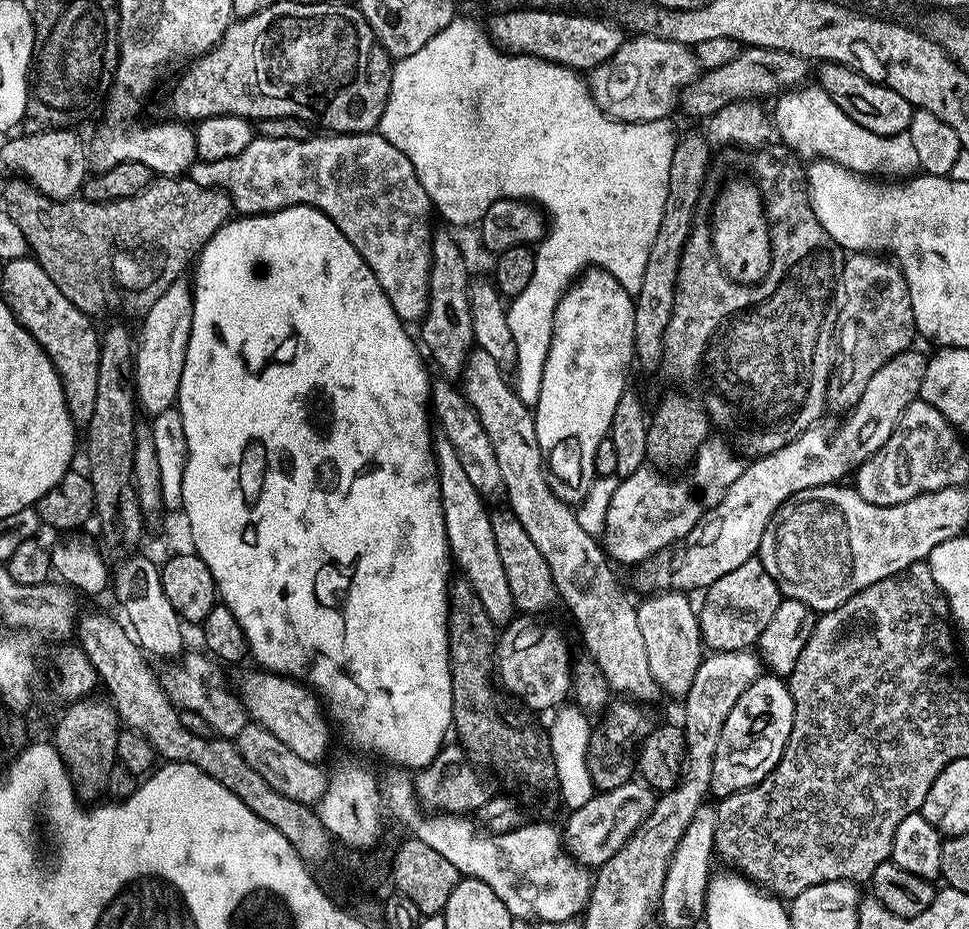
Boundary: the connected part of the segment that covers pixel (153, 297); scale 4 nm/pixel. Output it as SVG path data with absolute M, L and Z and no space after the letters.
M187 175L162 176L153 179L137 196L122 196L110 204L90 202L83 198L52 200L23 178L12 178L4 188L3 211L18 222L18 230L26 238L31 255L50 274L50 282L88 316L99 318L103 312L121 308L139 317L148 312L175 280L193 267L200 251L214 234L233 219L232 200L222 188L198 186Z

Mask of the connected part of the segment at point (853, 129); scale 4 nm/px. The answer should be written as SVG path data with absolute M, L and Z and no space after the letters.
M819 86L801 87L783 93L775 101L774 132L793 152L804 158L819 158L842 165L852 172L876 174L872 172L890 172L896 178L908 178L919 169L918 153L914 151L914 142L908 135L879 136L866 126L858 126Z

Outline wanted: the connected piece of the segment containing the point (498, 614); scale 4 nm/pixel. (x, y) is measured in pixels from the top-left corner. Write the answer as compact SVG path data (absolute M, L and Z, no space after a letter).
M443 434L434 440L436 454L436 477L440 483L440 501L444 510L444 525L448 535L448 550L451 559L460 566L463 579L478 594L478 602L486 606L486 614L497 626L507 625L513 619L514 605L510 594L510 582L506 582L506 570L502 570L502 557L498 555L498 546L494 542L494 526L490 512L484 509L485 497L474 490L466 469L462 467L462 458L454 454L454 446Z

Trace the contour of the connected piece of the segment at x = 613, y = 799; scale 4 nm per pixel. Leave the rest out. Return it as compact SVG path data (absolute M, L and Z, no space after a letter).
M638 780L628 781L612 791L595 793L586 803L568 814L570 816L566 824L562 826L562 840L565 849L577 863L583 864L584 867L600 867L640 828L640 824L651 814L657 799L655 791Z

